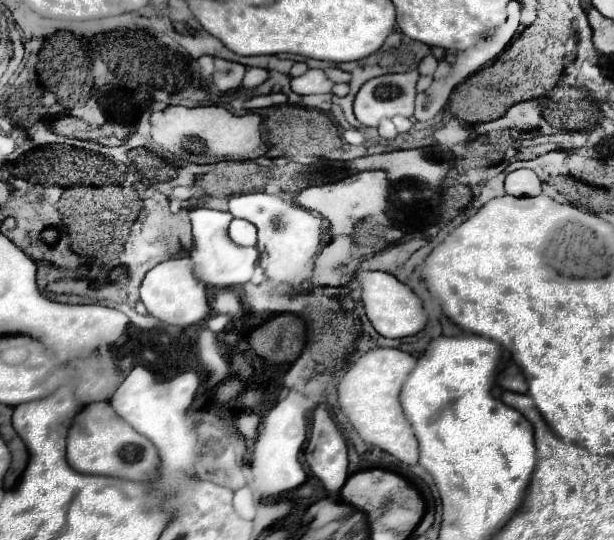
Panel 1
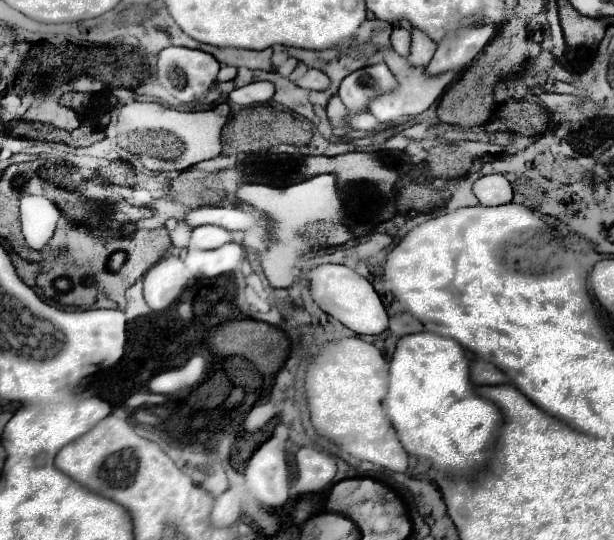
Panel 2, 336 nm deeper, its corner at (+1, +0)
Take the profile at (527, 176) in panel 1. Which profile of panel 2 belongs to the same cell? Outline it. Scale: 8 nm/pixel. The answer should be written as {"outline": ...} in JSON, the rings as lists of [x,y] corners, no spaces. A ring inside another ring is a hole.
{"outline":[[[484,175],[472,183],[480,205],[506,205],[512,201],[512,185],[504,175]]]}

